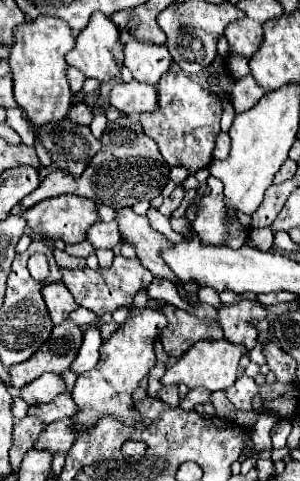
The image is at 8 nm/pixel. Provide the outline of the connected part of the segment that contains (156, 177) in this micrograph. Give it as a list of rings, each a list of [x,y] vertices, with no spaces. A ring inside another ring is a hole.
[[[119,117],[117,121],[109,121],[101,136],[101,151],[91,159],[89,167],[81,177],[71,177],[69,173],[53,171],[49,173],[41,185],[29,193],[21,201],[21,209],[29,209],[35,203],[57,197],[63,193],[81,195],[87,199],[93,199],[97,203],[121,209],[121,207],[133,207],[135,203],[161,195],[163,187],[169,183],[169,165],[163,161],[155,141],[143,133],[143,127],[133,117]]]

